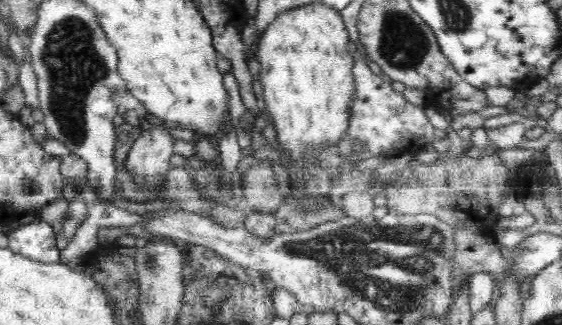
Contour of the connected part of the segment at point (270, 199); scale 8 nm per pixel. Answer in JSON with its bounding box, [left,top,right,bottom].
[240,160,284,213]

